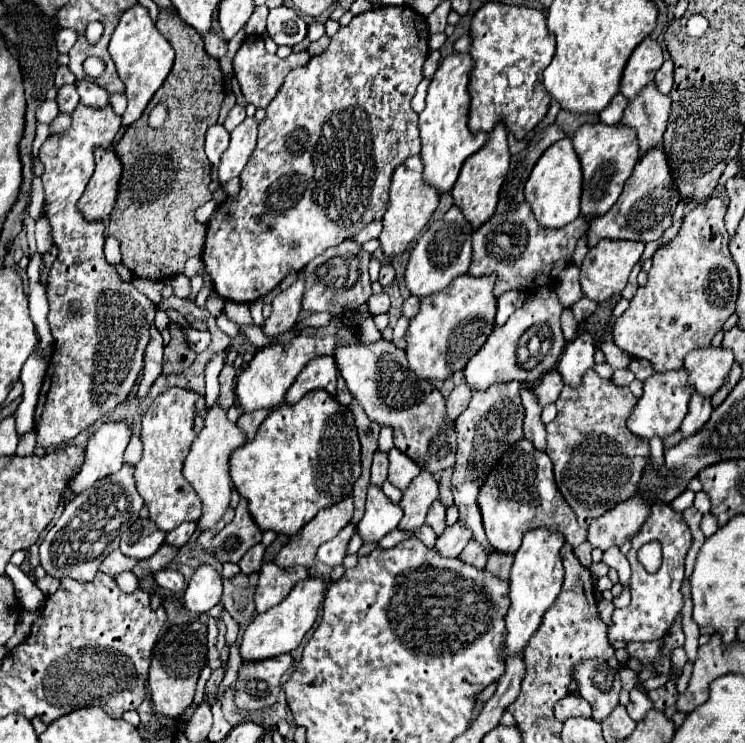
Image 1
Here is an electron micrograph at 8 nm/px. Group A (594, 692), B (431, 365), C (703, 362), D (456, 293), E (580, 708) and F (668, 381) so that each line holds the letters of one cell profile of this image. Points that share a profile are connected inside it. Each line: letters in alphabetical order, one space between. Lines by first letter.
A
B D
C
E
F

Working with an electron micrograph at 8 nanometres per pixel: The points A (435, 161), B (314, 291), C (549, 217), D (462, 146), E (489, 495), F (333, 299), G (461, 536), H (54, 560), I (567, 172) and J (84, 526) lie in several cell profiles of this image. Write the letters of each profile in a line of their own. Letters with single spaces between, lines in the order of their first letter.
A D
B F
C I
E
G
H J

